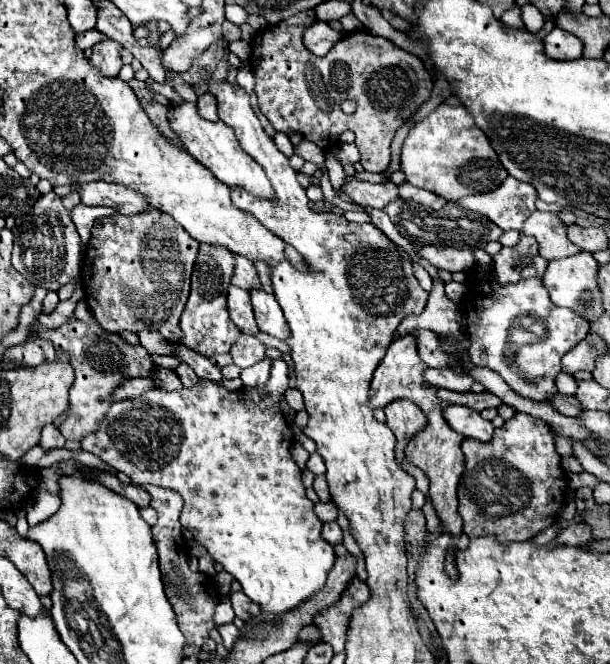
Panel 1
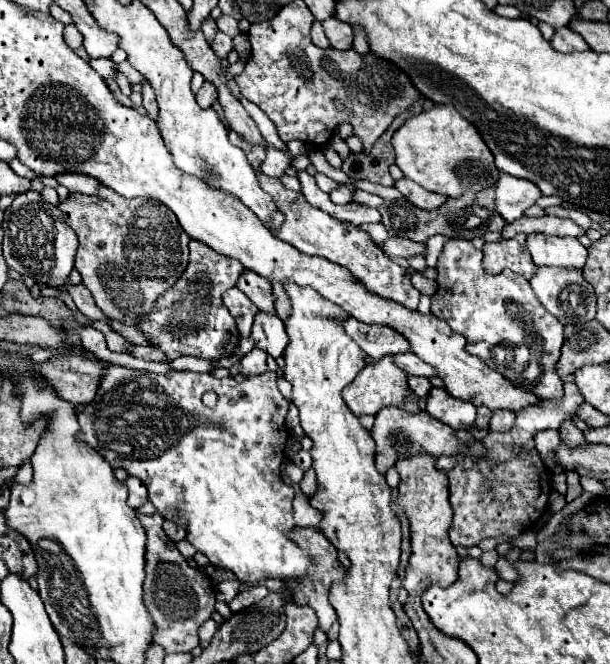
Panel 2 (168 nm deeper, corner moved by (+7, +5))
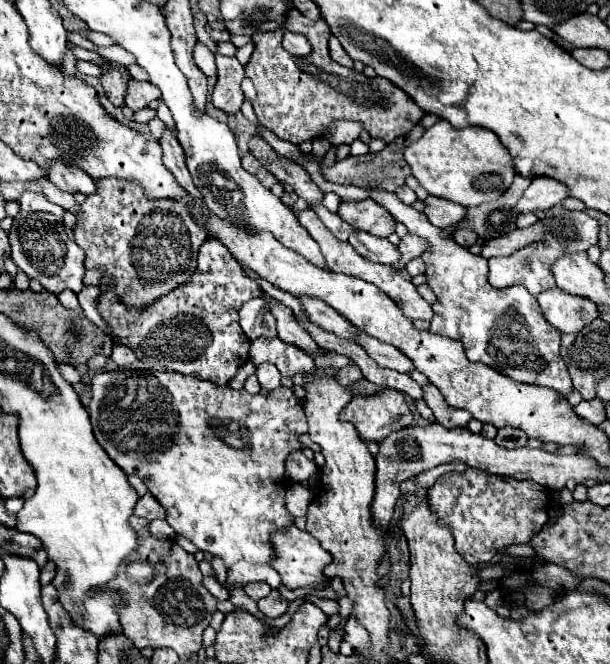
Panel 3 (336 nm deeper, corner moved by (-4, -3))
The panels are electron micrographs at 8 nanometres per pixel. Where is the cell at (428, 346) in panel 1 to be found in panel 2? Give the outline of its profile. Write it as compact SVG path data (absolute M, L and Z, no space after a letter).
M349 318L345 322L345 332L371 356L371 358L381 358L389 352L393 354L403 354L411 352L409 342L397 334L391 326L377 326L377 324L365 324L355 318Z

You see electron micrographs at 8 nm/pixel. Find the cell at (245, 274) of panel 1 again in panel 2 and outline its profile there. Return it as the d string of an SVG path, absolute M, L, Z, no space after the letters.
M243 270L241 278L237 280L237 288L245 292L259 310L273 312L273 294L271 294L271 284L267 278L261 278L259 274Z

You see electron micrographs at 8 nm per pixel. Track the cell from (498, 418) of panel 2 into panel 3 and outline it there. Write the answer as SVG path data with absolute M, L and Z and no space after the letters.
M500 428L498 436L494 440L498 446L504 446L504 448L522 448L522 446L526 446L528 436L524 436L516 428Z

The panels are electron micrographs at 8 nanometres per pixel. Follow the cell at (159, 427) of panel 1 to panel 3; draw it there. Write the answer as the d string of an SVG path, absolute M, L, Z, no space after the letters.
M116 370L116 372L98 372L92 378L92 400L88 404L90 422L94 428L94 436L98 444L106 450L106 454L126 472L136 474L146 486L148 492L166 508L166 522L174 528L176 534L188 538L202 552L210 552L212 556L220 556L226 566L236 564L238 560L254 562L254 564L270 564L274 560L274 548L270 544L270 534L282 530L294 522L290 512L284 508L284 492L288 480L284 478L284 460L292 450L302 450L300 436L308 432L306 414L290 388L276 388L268 396L264 394L248 394L244 388L234 390L230 386L216 386L212 382L200 380L196 376L186 376L180 372L150 372L150 370Z

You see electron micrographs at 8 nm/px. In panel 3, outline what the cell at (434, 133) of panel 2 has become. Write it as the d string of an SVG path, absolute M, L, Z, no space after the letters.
M438 120L418 142L410 144L404 158L410 164L412 174L432 196L452 200L466 208L500 198L516 176L512 156L500 146L496 134L476 126L456 130L446 120Z

